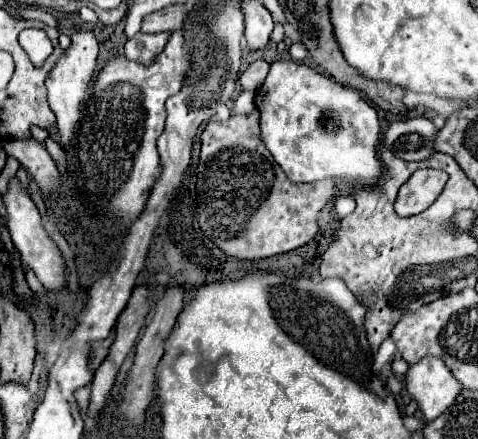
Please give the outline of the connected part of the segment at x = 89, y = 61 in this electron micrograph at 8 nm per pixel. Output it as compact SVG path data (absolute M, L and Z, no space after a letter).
M85 28L75 30L71 34L71 46L65 50L65 54L55 62L55 66L47 74L45 86L47 86L47 92L49 92L49 106L57 116L61 143L65 148L71 146L72 140L76 136L79 116L82 114L85 101L89 98L89 82L95 74L97 52L99 52L99 46L97 46L97 40L95 40L93 32L85 30Z

